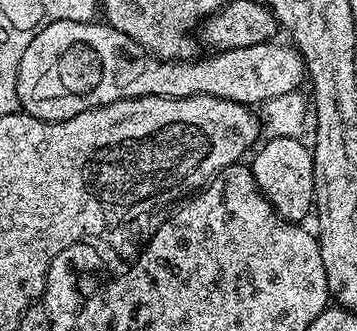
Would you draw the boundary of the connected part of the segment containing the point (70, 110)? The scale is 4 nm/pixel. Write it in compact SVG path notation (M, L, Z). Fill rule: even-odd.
M97 20L57 21L44 26L34 36L32 43L28 43L28 51L20 55L20 67L16 71L16 95L21 112L41 121L72 119L89 109L133 97L191 97L207 93L241 105L261 107L280 95L299 92L307 80L306 64L293 44L274 44L273 40L269 40L256 47L214 51L209 54L211 57L207 61L164 61L147 53L144 46L124 35L124 31L116 31L111 25Z

